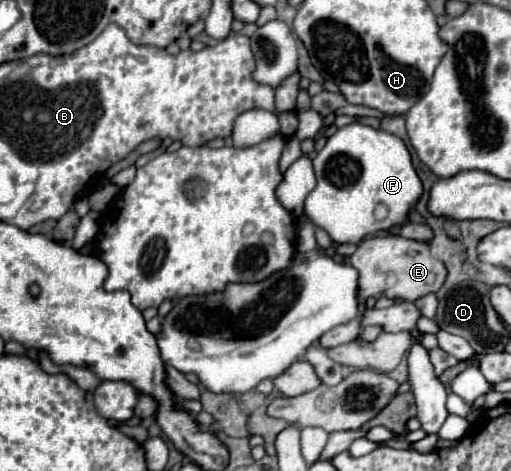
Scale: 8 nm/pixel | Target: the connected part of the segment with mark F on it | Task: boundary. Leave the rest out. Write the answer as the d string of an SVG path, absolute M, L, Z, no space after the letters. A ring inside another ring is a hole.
M360 122L348 124L336 130L336 134L328 138L326 146L314 158L314 172L318 184L306 196L304 214L308 212L308 218L314 222L314 226L326 230L332 242L336 244L360 244L370 234L406 224L410 208L414 208L414 204L420 200L424 192L422 180L412 166L412 158L404 142L394 134L388 134L384 130L374 130L372 126ZM380 210L384 210L386 216L376 216Z

